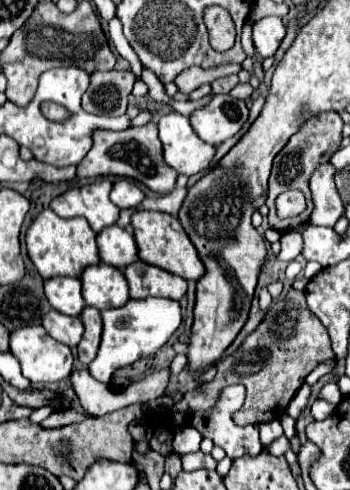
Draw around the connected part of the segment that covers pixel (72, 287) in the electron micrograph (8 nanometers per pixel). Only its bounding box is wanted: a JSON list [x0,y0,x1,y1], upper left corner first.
[45,278,85,316]

